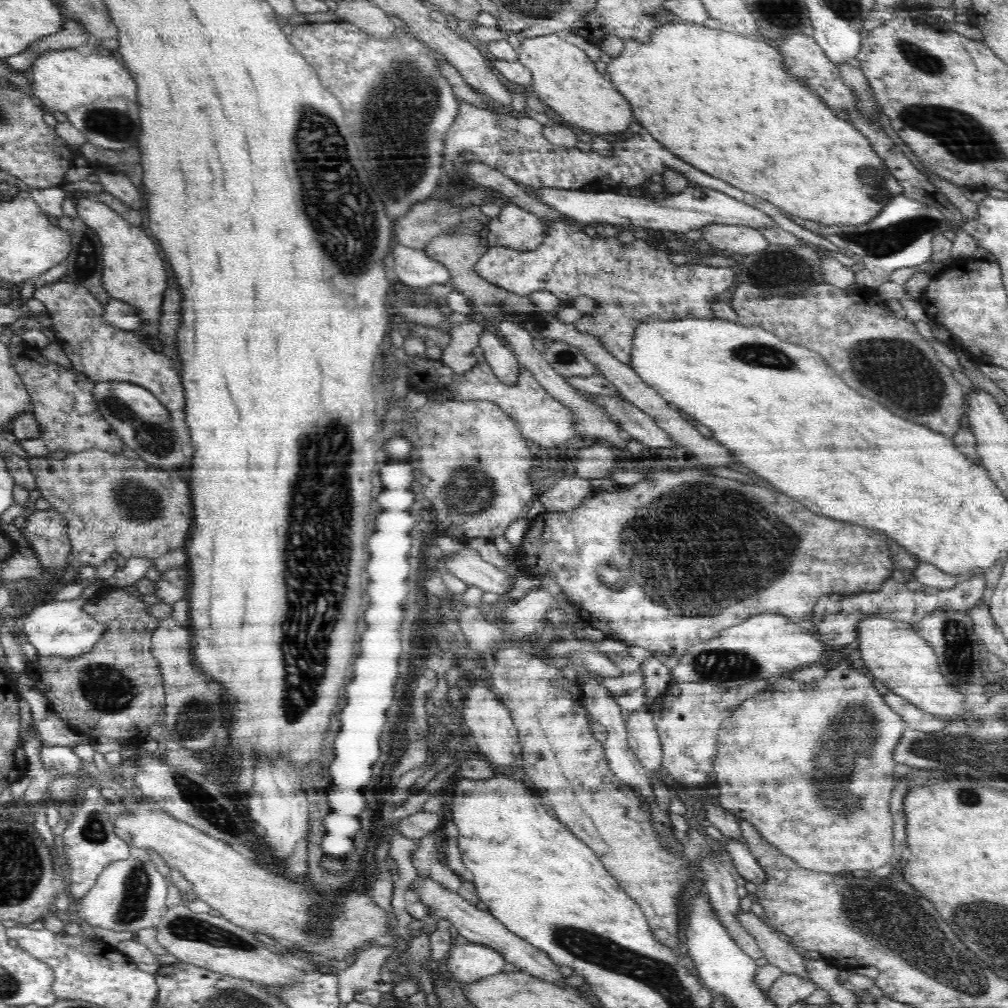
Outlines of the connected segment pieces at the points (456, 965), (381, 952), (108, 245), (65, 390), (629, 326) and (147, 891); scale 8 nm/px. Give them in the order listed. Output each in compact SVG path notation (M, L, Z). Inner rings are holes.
M463 941L453 945L447 963L447 975L461 980L461 987L476 984L502 970L506 959L498 951L482 944Z
M371 947L357 954L357 959L347 969L335 972L338 977L338 997L340 997L340 1002L342 1002L343 1006L348 1002L352 1002L357 995L356 992L360 992L360 990L371 988L382 993L388 993L393 990L393 984L385 980L386 977L382 968L388 966L390 968L390 963L395 960L394 952L396 952L394 947Z
M81 198L75 206L77 216L94 230L103 244L102 288L111 297L134 307L134 312L145 324L160 322L161 306L168 290L168 274L154 240L103 202Z
M17 340L9 346L9 352L12 354L12 367L20 375L21 382L30 394L31 413L39 426L39 435L36 438L22 439L19 442L29 457L46 457L60 450L77 454L100 449L112 455L122 454L124 442L98 411L92 394L96 384L94 380L73 368L63 368L38 354L22 356L19 354L20 342Z
M560 219L550 223L542 244L536 249L522 252L503 246L489 247L473 269L482 278L500 288L505 288L518 296L528 295L529 299L544 312L557 311L573 296L586 295L593 298L596 310L578 320L575 323L576 329L580 333L598 337L602 347L606 348L612 357L630 366L631 344L637 324L646 319L714 319L715 314L712 313L710 302L715 302L719 297L727 297L736 285L737 270L694 262L676 265L672 264L668 255L669 253L654 249L642 239L631 240L631 243L626 245L624 239L619 239L615 231L609 235L590 237L576 225L572 225L568 219Z
M130 857L125 861L112 862L103 870L96 884L90 888L82 896L82 900L74 900L80 902L78 904L78 914L93 926L100 928L108 928L116 932L132 932L136 933L140 928L150 928L154 926L154 922L158 921L162 912L166 912L166 899L168 896L168 882L166 878L158 872L158 868L153 862L142 862L136 858Z

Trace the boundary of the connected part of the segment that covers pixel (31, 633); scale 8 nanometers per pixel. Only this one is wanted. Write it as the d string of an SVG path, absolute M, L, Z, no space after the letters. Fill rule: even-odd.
M91 581L76 600L59 602L46 598L37 607L22 615L23 632L26 634L27 642L36 648L38 655L73 657L90 652L94 648L98 638L102 638L104 634L105 624L96 622L89 614L86 614L83 606L98 595L104 586L103 581Z

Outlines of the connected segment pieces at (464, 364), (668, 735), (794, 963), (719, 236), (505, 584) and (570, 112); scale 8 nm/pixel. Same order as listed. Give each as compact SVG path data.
M469 317L466 322L451 330L448 347L442 350L442 361L453 367L457 374L466 374L472 366L476 366L475 352L484 333L484 322Z
M744 686L736 692L720 692L720 694L716 692L716 694L706 694L706 696L684 694L684 698L676 698L668 694L664 698L656 699L656 706L653 704L647 706L652 713L663 750L661 766L666 768L677 786L700 786L705 782L714 781L714 763L721 723L750 696L754 696L754 690L750 686Z
M741 910L736 920L750 936L754 937L758 946L764 951L768 963L782 969L785 973L810 979L801 951L778 935L778 931L774 931L770 924L766 925L751 910Z
M710 223L704 228L704 238L720 254L737 257L740 254L758 253L769 242L759 229L733 223Z
M464 549L444 560L446 570L465 582L467 586L480 587L484 592L502 595L510 590L510 577L521 573L517 561L510 560L510 566L504 570L488 563L474 549Z
M554 33L526 38L516 49L519 61L531 72L531 92L538 94L539 100L557 112L564 123L570 125L570 128L573 126L602 136L622 134L629 130L632 122L632 108L626 102L626 98L618 92L617 88L614 88L605 74L596 69L595 62L588 58L584 50L565 41L564 34Z

